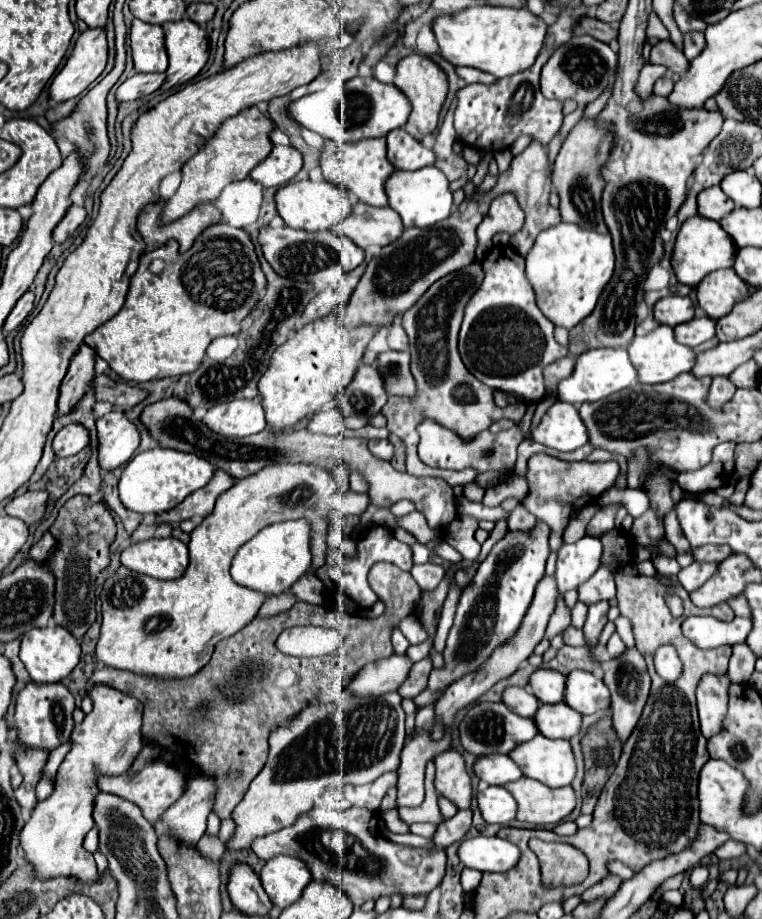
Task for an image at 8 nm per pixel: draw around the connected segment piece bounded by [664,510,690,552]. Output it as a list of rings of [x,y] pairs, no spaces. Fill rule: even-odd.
[[[672,510],[666,518],[664,518],[664,532],[666,532],[666,538],[668,542],[678,550],[678,552],[690,552],[690,544],[686,540],[686,536],[682,534],[682,528],[676,520],[676,512]]]

